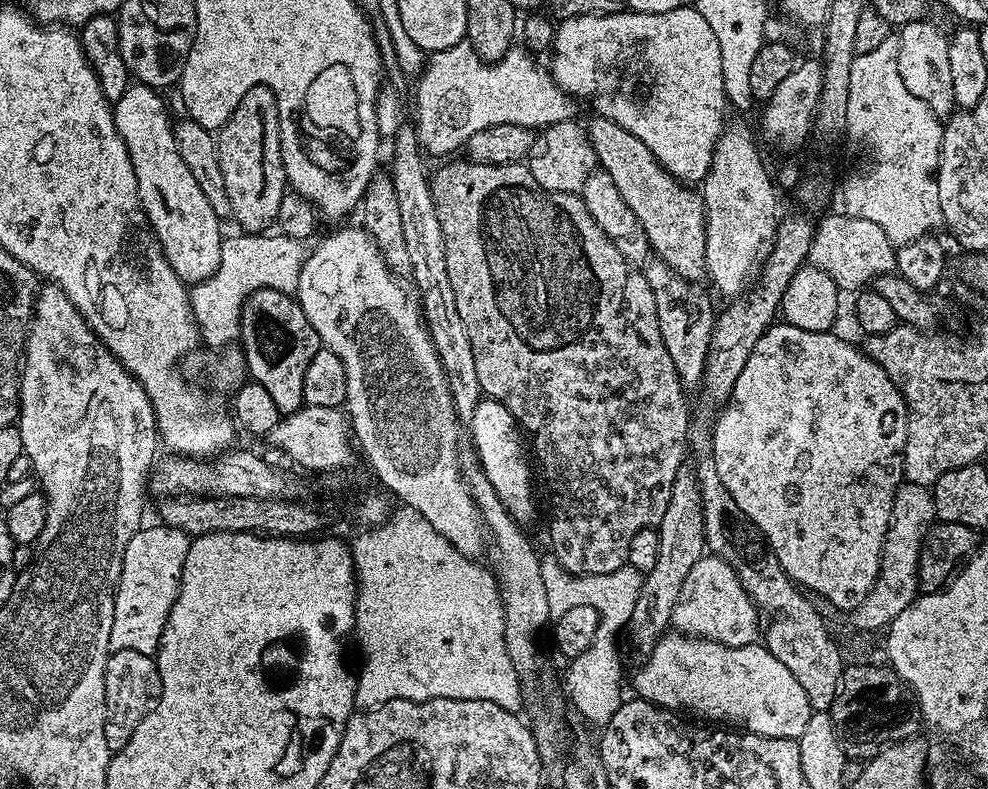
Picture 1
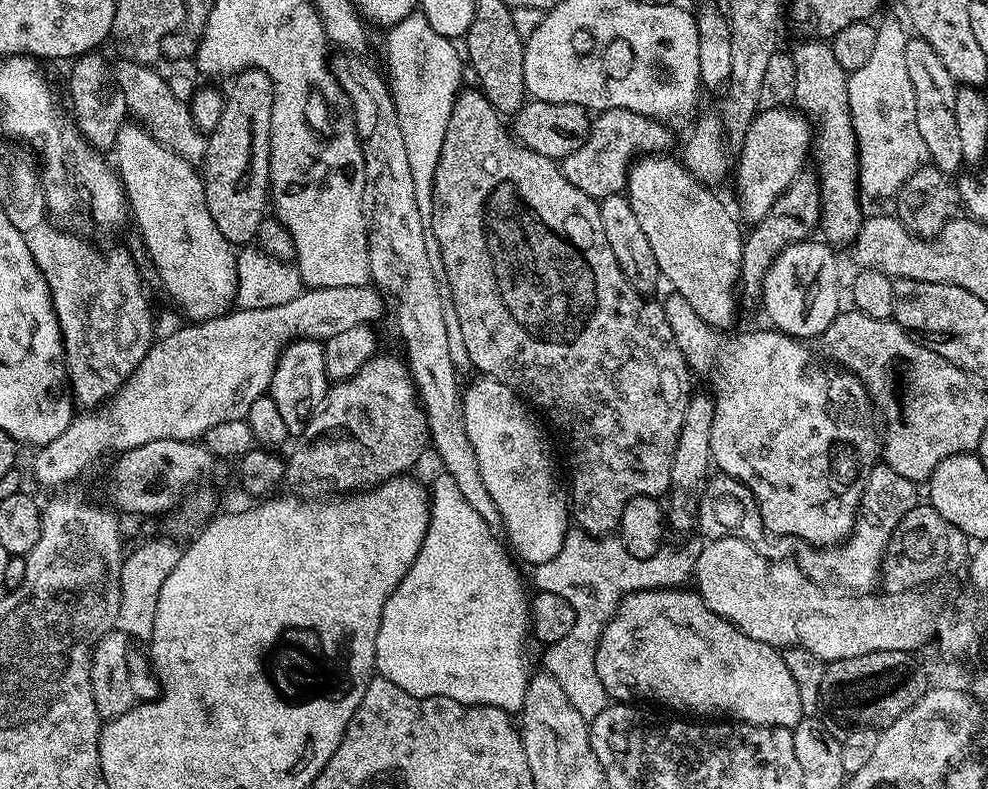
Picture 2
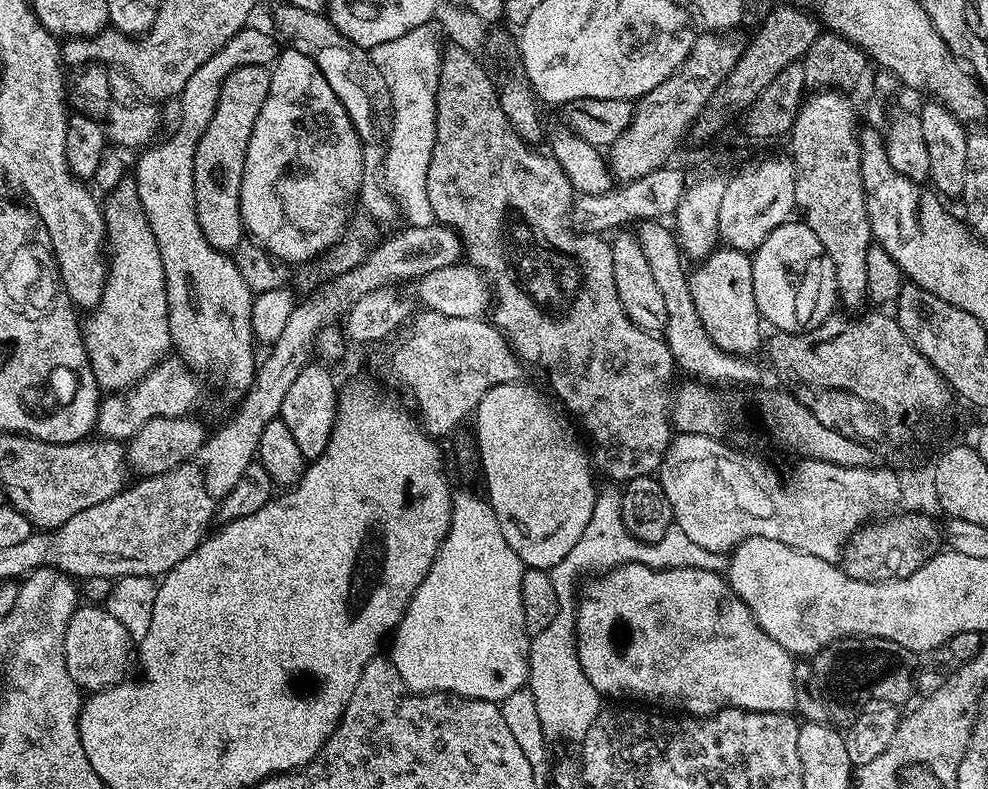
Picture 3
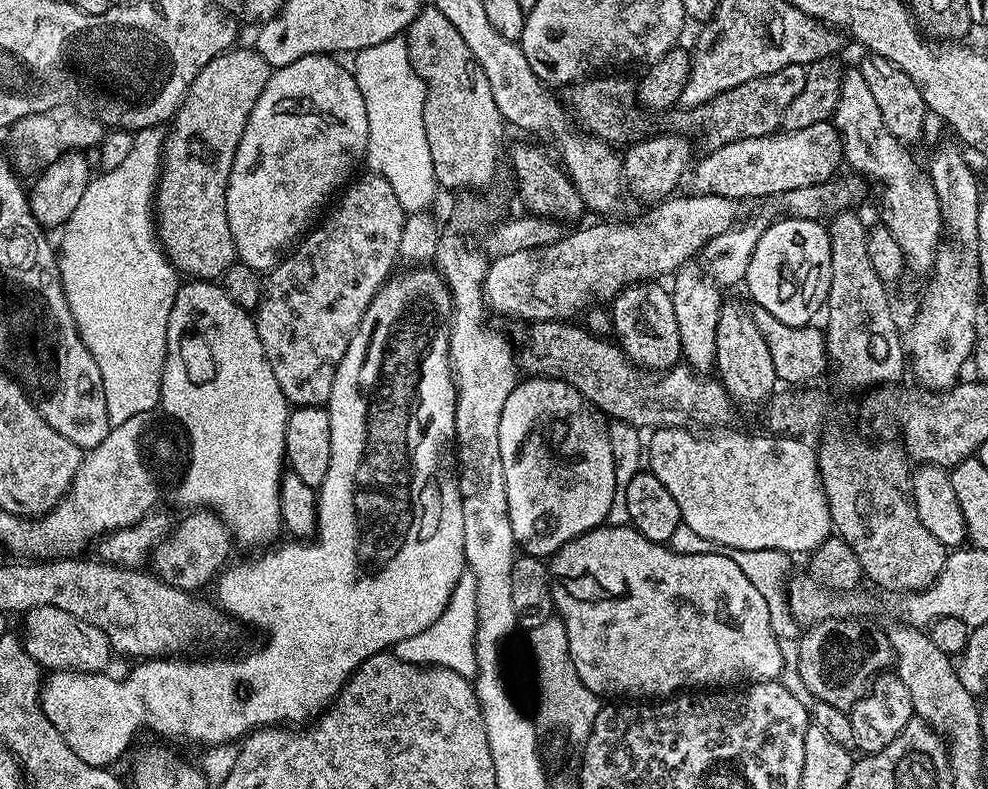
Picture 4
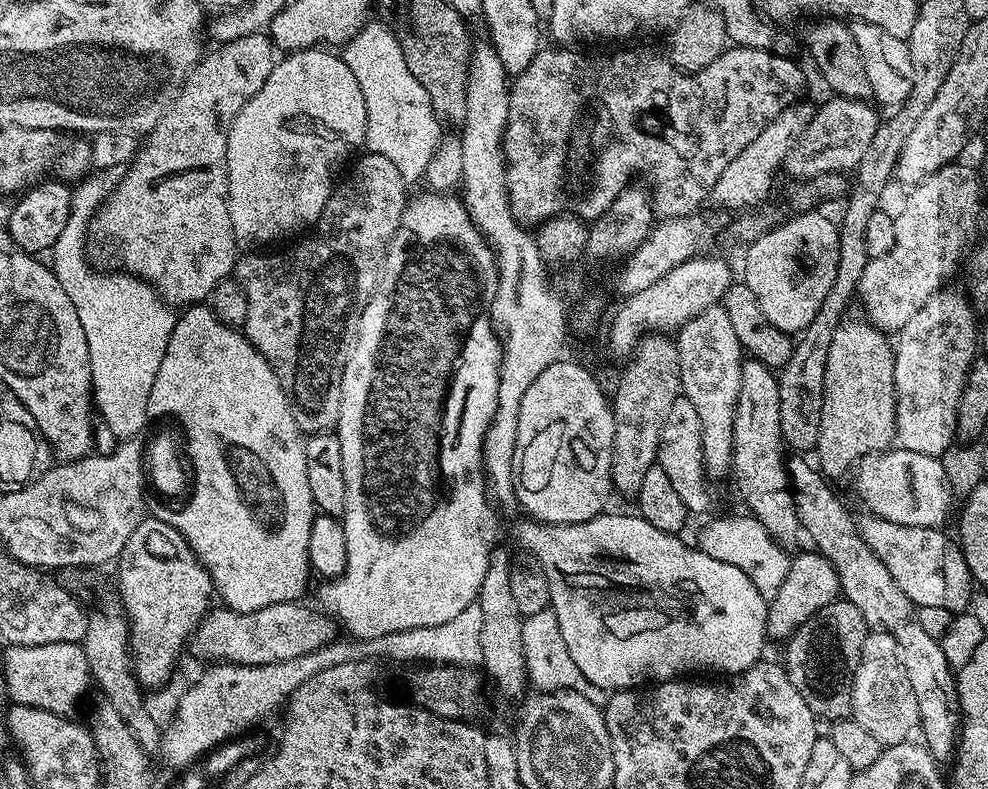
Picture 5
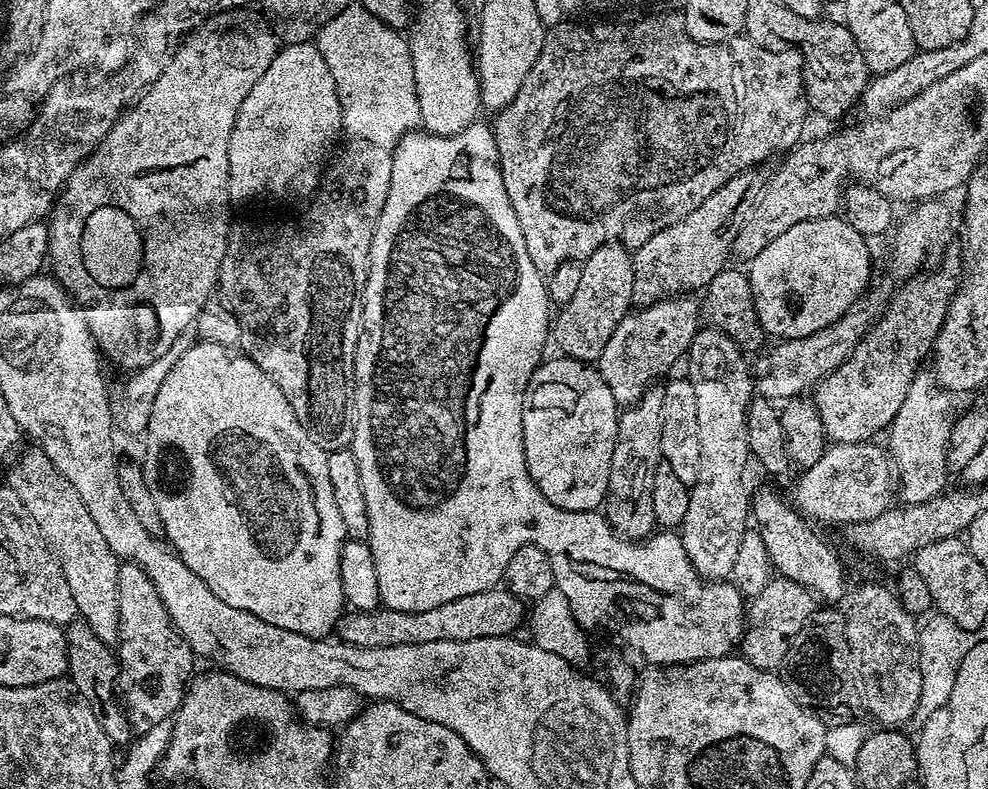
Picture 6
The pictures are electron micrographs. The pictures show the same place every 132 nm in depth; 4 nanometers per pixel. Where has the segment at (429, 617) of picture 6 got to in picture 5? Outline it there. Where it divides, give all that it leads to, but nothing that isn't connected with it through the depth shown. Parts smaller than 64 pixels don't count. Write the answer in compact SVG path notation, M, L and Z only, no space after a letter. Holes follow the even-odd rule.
M289 602L266 606L253 612L234 612L227 606L213 607L191 633L191 655L203 662L258 667L260 664L276 664L280 660L310 654L337 639L338 632L327 624L329 621L323 615L315 616L302 605L300 602Z

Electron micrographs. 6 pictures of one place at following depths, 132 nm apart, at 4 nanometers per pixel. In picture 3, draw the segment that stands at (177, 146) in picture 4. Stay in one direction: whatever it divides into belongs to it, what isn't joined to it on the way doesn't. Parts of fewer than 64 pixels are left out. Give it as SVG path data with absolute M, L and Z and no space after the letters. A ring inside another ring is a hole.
M263 64L258 66L242 66L234 70L220 85L218 106L214 110L214 118L210 118L210 126L206 126L206 134L196 143L194 154L194 186L196 187L196 213L198 226L202 226L202 234L210 246L220 252L231 253L245 239L246 229L242 222L240 209L240 191L242 176L246 166L246 158L250 155L252 138L260 122L260 111L264 108L266 98L272 92L270 82L272 73Z

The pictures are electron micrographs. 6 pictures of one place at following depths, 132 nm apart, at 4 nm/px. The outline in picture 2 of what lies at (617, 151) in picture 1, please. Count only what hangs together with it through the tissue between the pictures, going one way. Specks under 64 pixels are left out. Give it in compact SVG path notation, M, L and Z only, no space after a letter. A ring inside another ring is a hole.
M644 154L639 157L628 169L628 186L626 195L630 206L634 210L634 214L638 217L638 223L642 225L642 231L646 233L647 240L650 241L650 250L654 250L654 258L658 262L658 270L661 277L665 281L672 283L671 291L677 296L686 298L686 302L690 302L690 310L694 310L694 314L698 314L698 318L702 318L702 322L706 322L711 328L717 330L725 330L732 324L732 319L736 316L736 296L738 297L738 285L740 282L740 267L742 266L742 250L744 249L745 233L740 232L741 221L715 196L713 189L697 178L689 168L684 167L679 159L671 160L668 154Z

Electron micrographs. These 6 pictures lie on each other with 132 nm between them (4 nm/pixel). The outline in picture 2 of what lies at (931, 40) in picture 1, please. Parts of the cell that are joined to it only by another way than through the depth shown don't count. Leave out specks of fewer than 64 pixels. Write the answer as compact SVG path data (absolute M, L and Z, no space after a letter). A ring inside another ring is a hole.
M919 38L909 39L906 50L907 73L914 86L915 105L917 107L918 129L926 142L926 150L931 167L945 174L959 173L964 164L962 158L962 141L958 135L957 119L954 118L955 94L958 82L946 70L942 58L938 58L934 46Z

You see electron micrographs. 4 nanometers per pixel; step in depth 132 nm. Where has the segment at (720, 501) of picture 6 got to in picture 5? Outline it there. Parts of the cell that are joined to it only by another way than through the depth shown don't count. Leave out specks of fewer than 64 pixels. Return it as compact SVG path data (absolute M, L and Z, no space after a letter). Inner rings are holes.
M720 304L702 310L702 314L690 318L690 322L681 326L675 337L675 342L680 359L680 391L690 402L694 402L698 422L702 422L704 471L712 478L716 478L716 476L727 477L732 466L734 410L738 402L738 386L742 382L742 349L738 342L738 334L734 334L730 314L726 314L726 310Z

